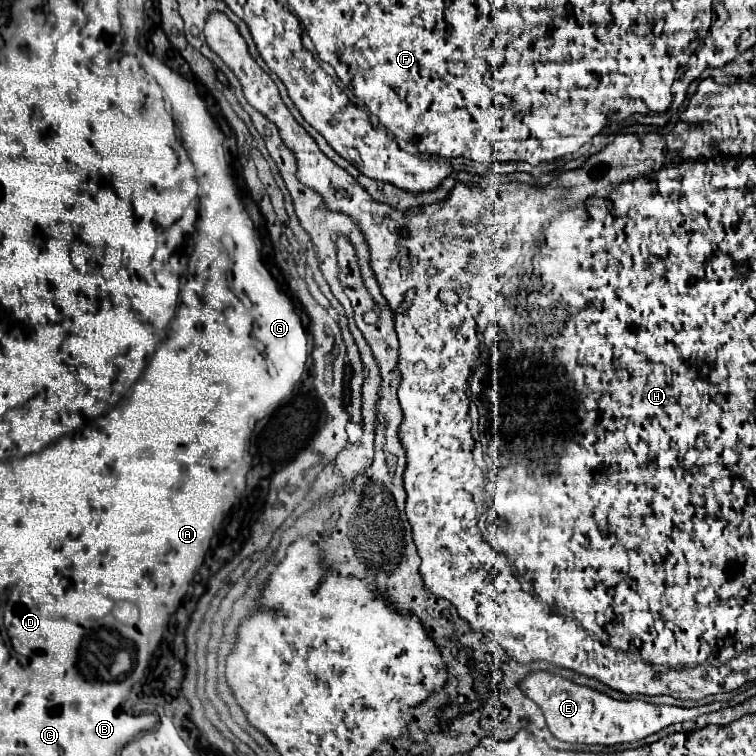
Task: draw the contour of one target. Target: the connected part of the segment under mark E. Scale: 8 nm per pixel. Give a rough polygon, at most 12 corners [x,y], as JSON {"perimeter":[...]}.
{"perimeter":[[537,672],[521,690],[563,742],[621,744],[725,704],[613,700]]}

